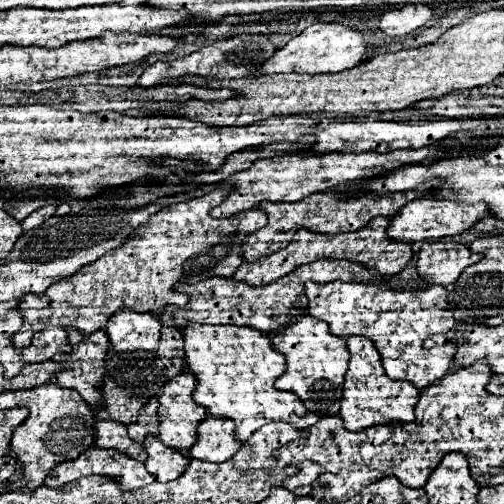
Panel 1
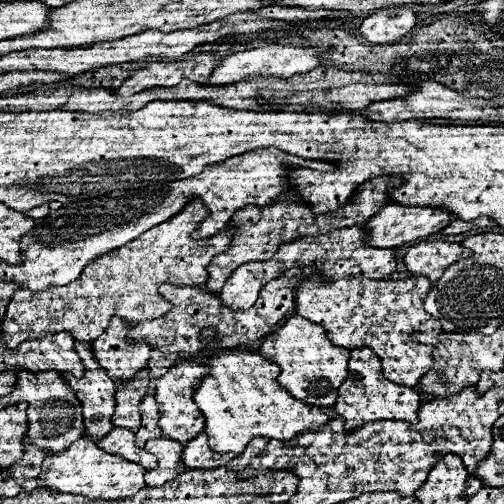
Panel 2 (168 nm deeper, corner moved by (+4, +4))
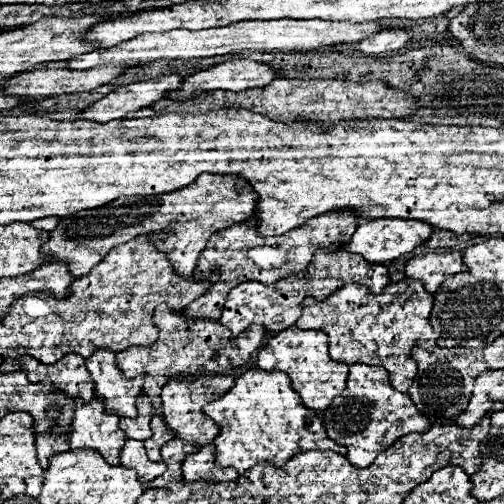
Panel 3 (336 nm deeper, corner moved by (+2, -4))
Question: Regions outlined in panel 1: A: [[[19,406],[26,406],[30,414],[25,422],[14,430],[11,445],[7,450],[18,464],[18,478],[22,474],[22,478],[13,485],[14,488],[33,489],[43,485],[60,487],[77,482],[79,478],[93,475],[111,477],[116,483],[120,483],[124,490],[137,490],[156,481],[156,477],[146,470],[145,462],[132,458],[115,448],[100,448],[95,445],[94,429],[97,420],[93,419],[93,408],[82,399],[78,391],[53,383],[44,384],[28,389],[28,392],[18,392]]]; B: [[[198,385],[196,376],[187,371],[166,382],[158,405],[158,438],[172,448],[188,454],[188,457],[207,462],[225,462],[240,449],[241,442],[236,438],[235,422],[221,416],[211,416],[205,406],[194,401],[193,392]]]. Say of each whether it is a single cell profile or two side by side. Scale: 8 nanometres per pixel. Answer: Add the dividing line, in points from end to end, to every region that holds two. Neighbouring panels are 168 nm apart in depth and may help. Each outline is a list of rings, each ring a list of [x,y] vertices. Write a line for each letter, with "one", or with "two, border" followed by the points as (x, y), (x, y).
A: two, border (94, 445), (89, 446), (74, 459), (65, 460), (60, 463), (46, 477), (45, 484)
B: two, border (207, 413), (197, 425), (197, 440), (187, 453)

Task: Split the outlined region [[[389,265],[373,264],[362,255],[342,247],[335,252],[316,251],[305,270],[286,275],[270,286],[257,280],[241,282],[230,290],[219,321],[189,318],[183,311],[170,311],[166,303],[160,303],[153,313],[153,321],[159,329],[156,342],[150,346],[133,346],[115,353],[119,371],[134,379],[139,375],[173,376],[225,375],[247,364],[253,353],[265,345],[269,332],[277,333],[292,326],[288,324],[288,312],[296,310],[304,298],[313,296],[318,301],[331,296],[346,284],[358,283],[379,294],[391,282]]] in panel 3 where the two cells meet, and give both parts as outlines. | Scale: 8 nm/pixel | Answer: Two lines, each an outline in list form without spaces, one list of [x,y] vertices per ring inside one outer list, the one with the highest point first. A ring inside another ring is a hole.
[[[345,247],[335,250],[335,252],[319,250],[316,251],[305,270],[286,275],[281,280],[274,281],[270,286],[257,280],[247,280],[247,282],[241,282],[232,288],[226,298],[219,321],[223,327],[230,329],[234,336],[246,331],[246,328],[252,324],[265,327],[270,333],[277,333],[292,326],[292,324],[288,324],[290,322],[288,312],[296,310],[307,296],[313,296],[316,300],[321,301],[331,296],[342,286],[353,283],[362,284],[363,287],[369,288],[373,294],[383,292],[384,288],[391,282],[388,267],[387,263],[367,262],[362,255],[352,253]]]
[[[160,303],[153,313],[153,321],[159,329],[156,342],[150,346],[133,346],[115,353],[119,371],[134,379],[139,375],[173,376],[225,375],[247,364],[253,353],[265,345],[269,331],[258,324],[252,324],[238,336],[223,327],[220,321],[189,318],[183,311],[170,311],[166,303]]]

